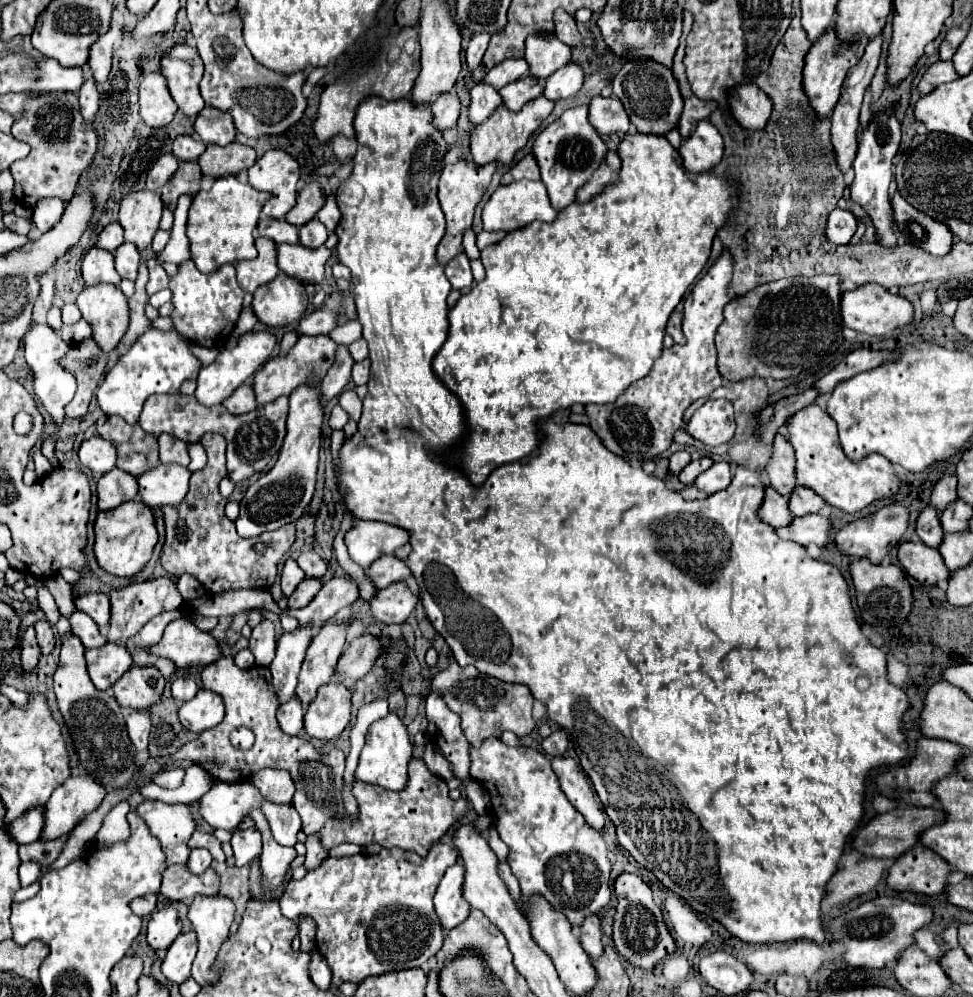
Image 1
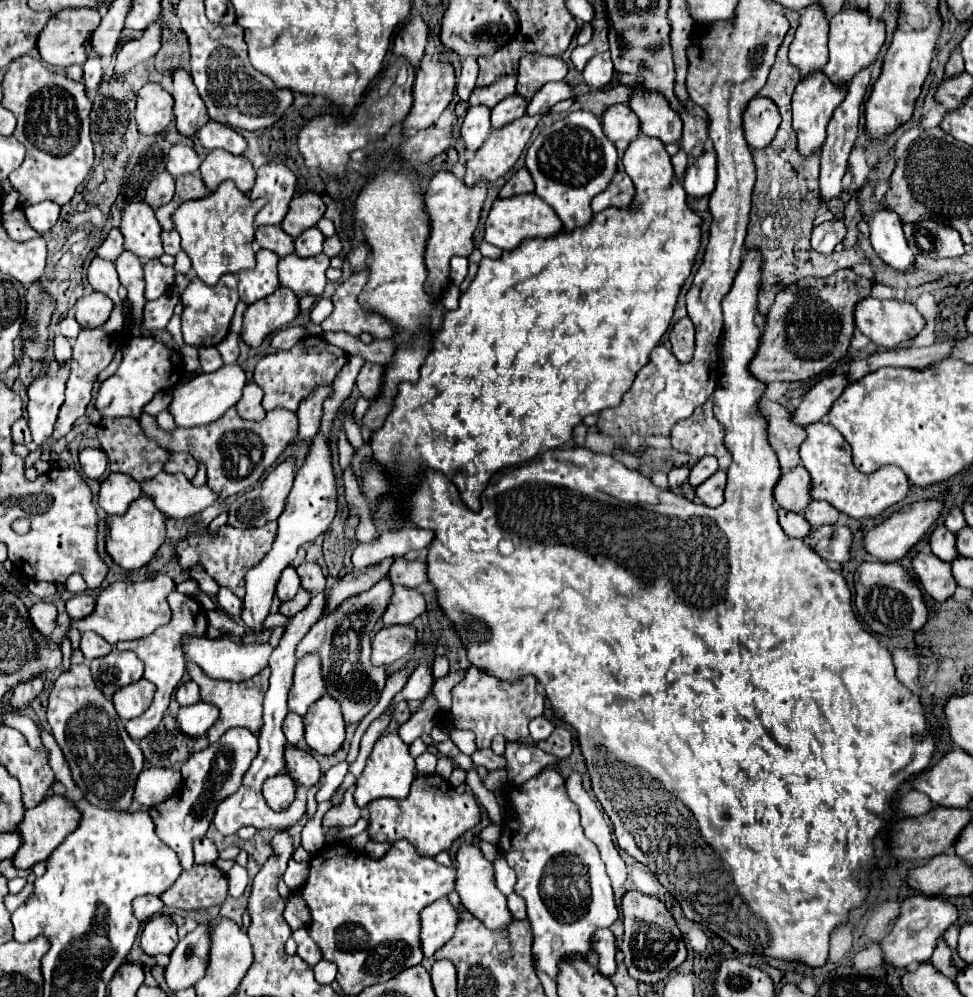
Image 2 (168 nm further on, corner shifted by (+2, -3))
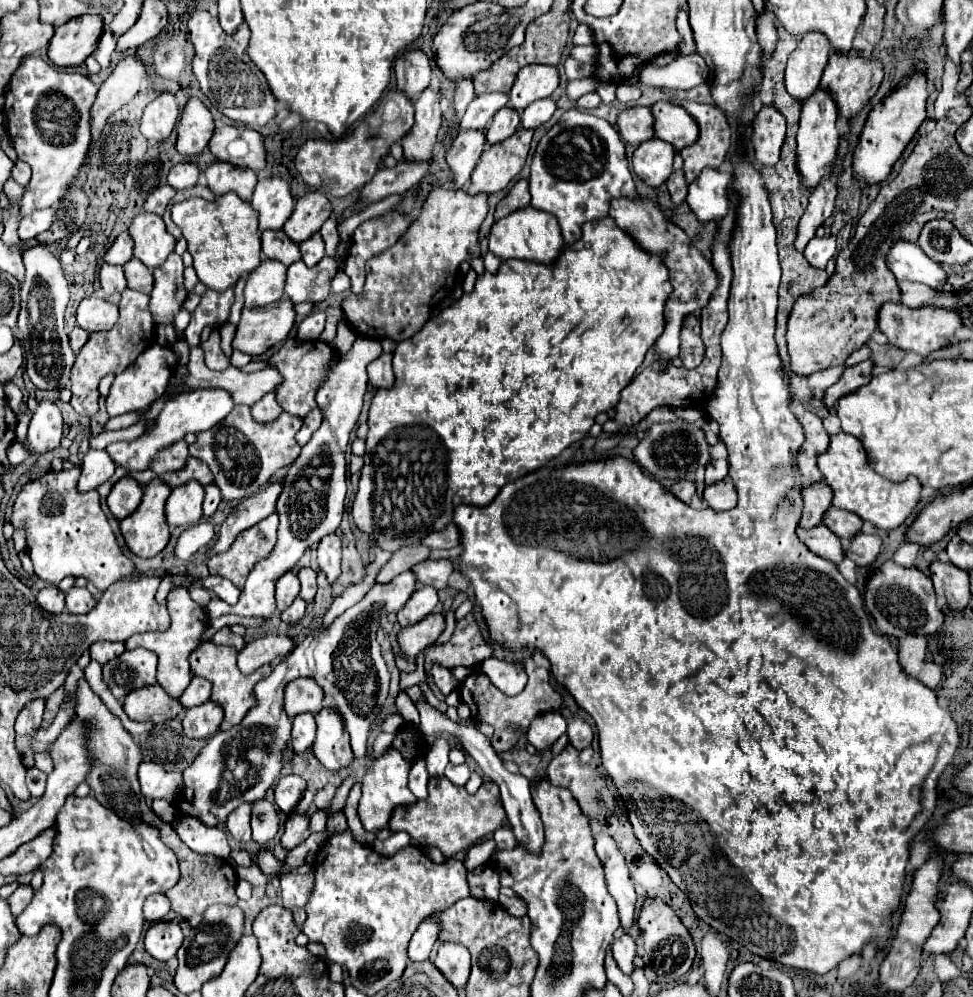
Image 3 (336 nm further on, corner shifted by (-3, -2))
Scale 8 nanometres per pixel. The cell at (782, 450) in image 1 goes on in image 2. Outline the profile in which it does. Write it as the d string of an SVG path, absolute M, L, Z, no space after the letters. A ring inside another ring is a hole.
M796 466L794 470L782 474L780 482L774 488L774 500L780 508L802 514L812 500L810 488L812 488L812 480L808 472L802 466Z

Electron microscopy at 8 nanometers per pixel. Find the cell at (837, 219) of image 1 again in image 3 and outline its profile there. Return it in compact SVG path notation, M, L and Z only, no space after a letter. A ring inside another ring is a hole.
M835 235L815 237L815 239L811 239L809 245L805 247L803 255L805 255L805 259L807 259L813 267L825 267L827 261L835 255L835 243L837 243L837 237L835 237Z

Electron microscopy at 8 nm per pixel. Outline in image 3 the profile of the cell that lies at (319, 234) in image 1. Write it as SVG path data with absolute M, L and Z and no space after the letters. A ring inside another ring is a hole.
M313 233L307 241L303 241L301 245L301 259L305 261L305 265L309 265L309 267L313 267L313 265L317 265L321 259L323 259L323 255L325 255L325 241L321 239L321 233Z

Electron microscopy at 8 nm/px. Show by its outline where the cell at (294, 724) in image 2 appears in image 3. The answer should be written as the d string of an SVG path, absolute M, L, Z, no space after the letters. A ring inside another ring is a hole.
M301 713L297 717L291 719L293 723L293 731L291 731L291 743L293 743L293 751L301 753L305 751L313 739L315 739L315 719L311 713Z

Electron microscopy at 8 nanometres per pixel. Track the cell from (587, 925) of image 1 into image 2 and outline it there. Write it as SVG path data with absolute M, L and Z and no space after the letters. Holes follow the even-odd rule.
M604 928L594 934L594 952L598 956L598 970L604 976L614 976L616 972L616 938L614 934Z

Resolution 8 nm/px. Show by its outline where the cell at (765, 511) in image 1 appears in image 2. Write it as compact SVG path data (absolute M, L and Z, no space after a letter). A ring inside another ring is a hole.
M784 508L778 510L778 516L780 516L780 526L782 530L790 536L790 538L808 538L808 532L812 530L812 526L808 524L808 520L804 520L802 514L794 514L794 512L788 512Z

